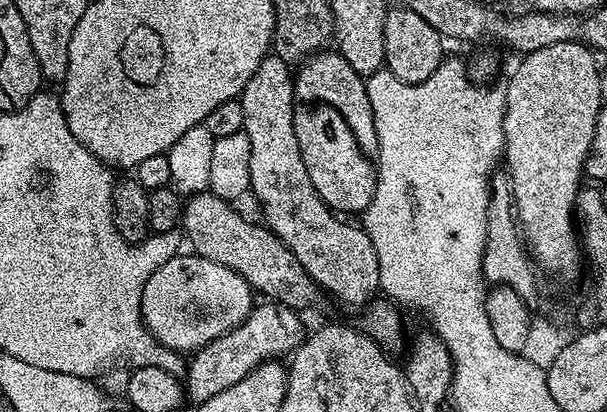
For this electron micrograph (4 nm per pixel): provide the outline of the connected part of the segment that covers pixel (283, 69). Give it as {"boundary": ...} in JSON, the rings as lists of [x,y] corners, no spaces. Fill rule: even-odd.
{"boundary":[[[274,54],[264,57],[264,61],[254,70],[254,78],[246,82],[244,93],[238,97],[244,115],[242,131],[250,142],[249,189],[251,195],[260,199],[260,208],[264,211],[263,223],[274,233],[298,258],[306,274],[325,293],[328,292],[336,300],[349,304],[357,310],[372,303],[380,287],[378,278],[378,254],[374,254],[374,242],[364,233],[363,227],[343,224],[337,213],[325,204],[317,194],[316,187],[310,182],[310,174],[302,162],[302,154],[298,150],[298,138],[294,138],[294,102],[293,69],[282,58]]]}

